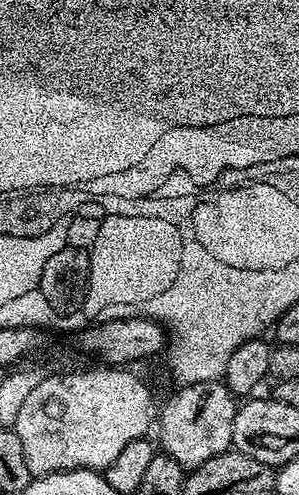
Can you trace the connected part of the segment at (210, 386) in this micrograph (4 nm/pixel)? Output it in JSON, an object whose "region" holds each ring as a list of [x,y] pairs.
{"region":[[[225,381],[183,385],[163,406],[161,403],[156,418],[161,453],[163,450],[176,465],[183,466],[178,468],[186,472],[204,464],[204,460],[212,460],[212,456],[220,456],[220,452],[234,445],[232,420],[237,411],[236,395],[227,388]]]}

